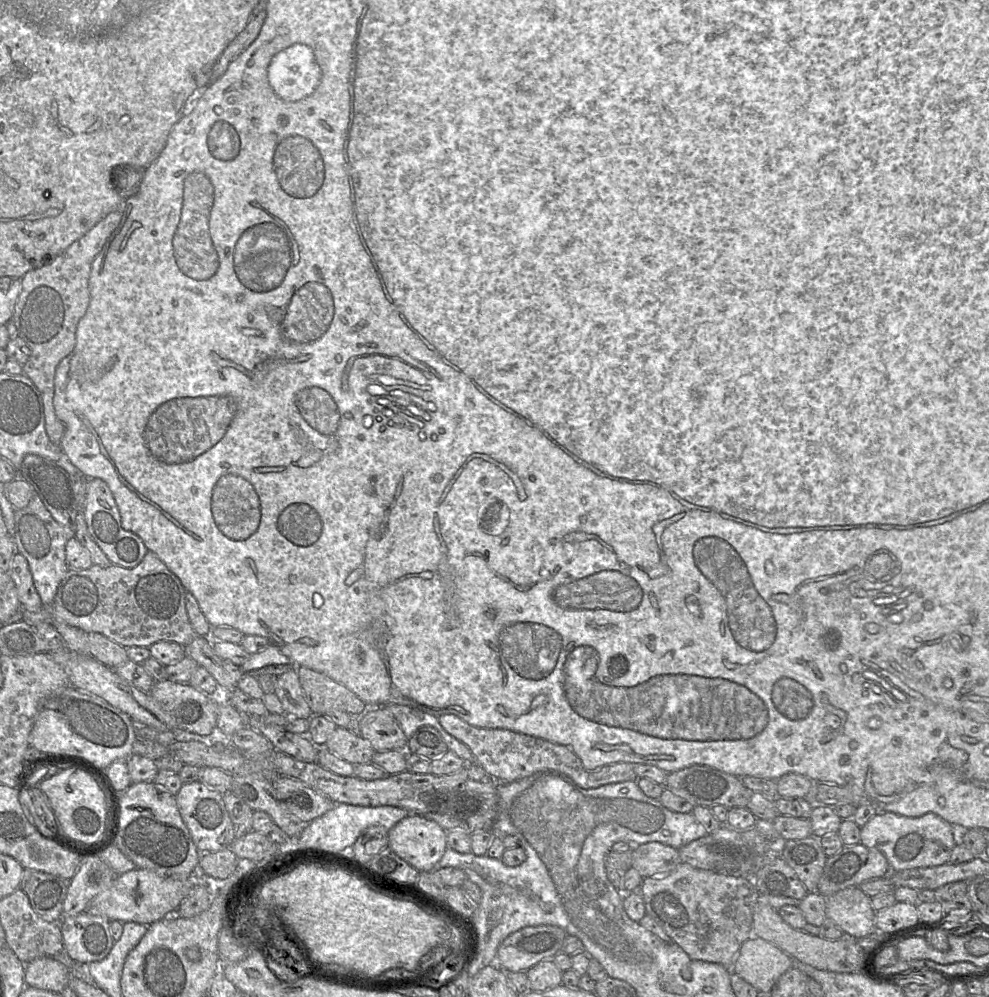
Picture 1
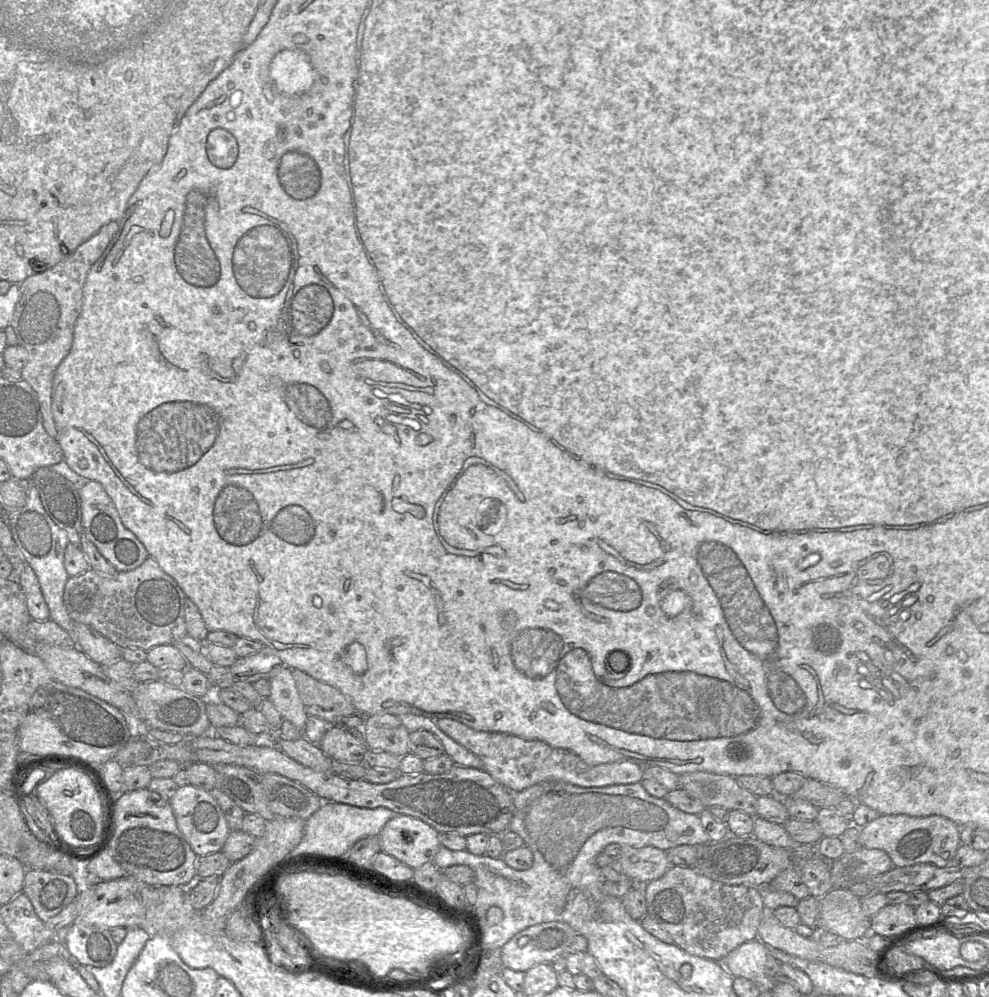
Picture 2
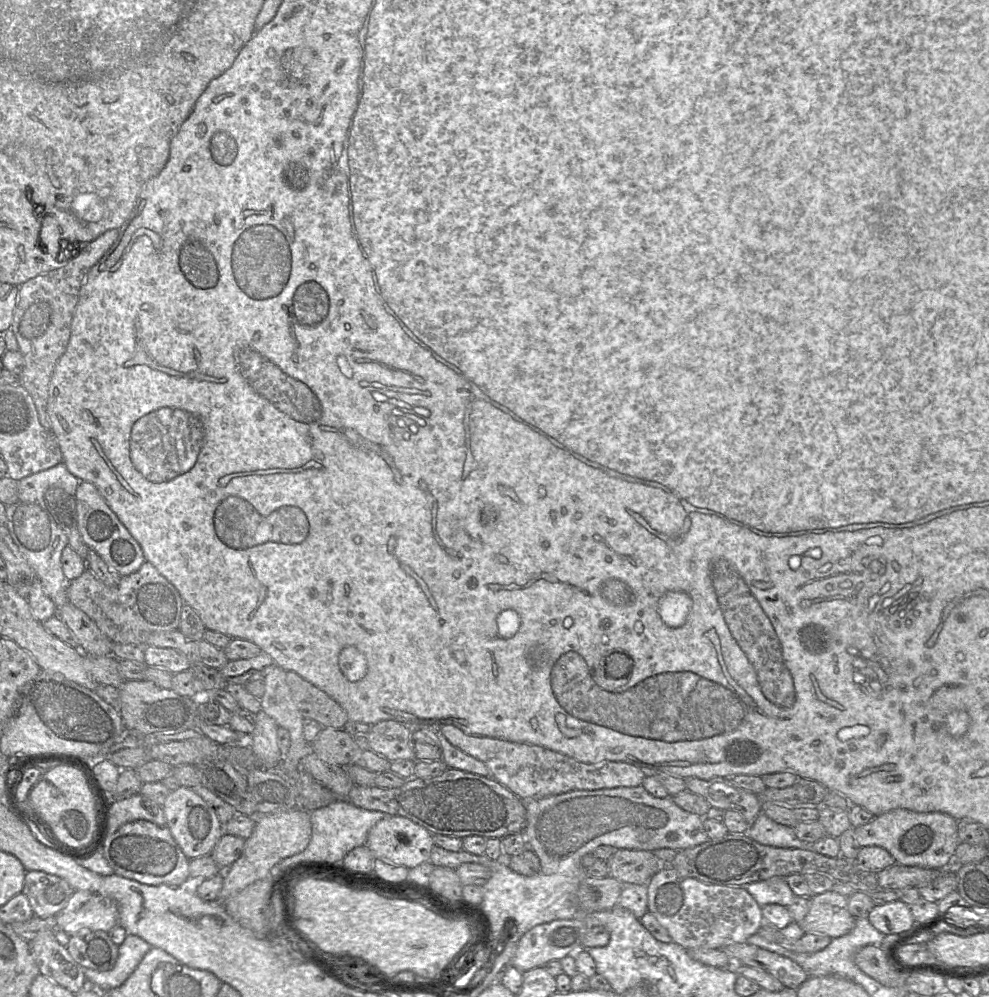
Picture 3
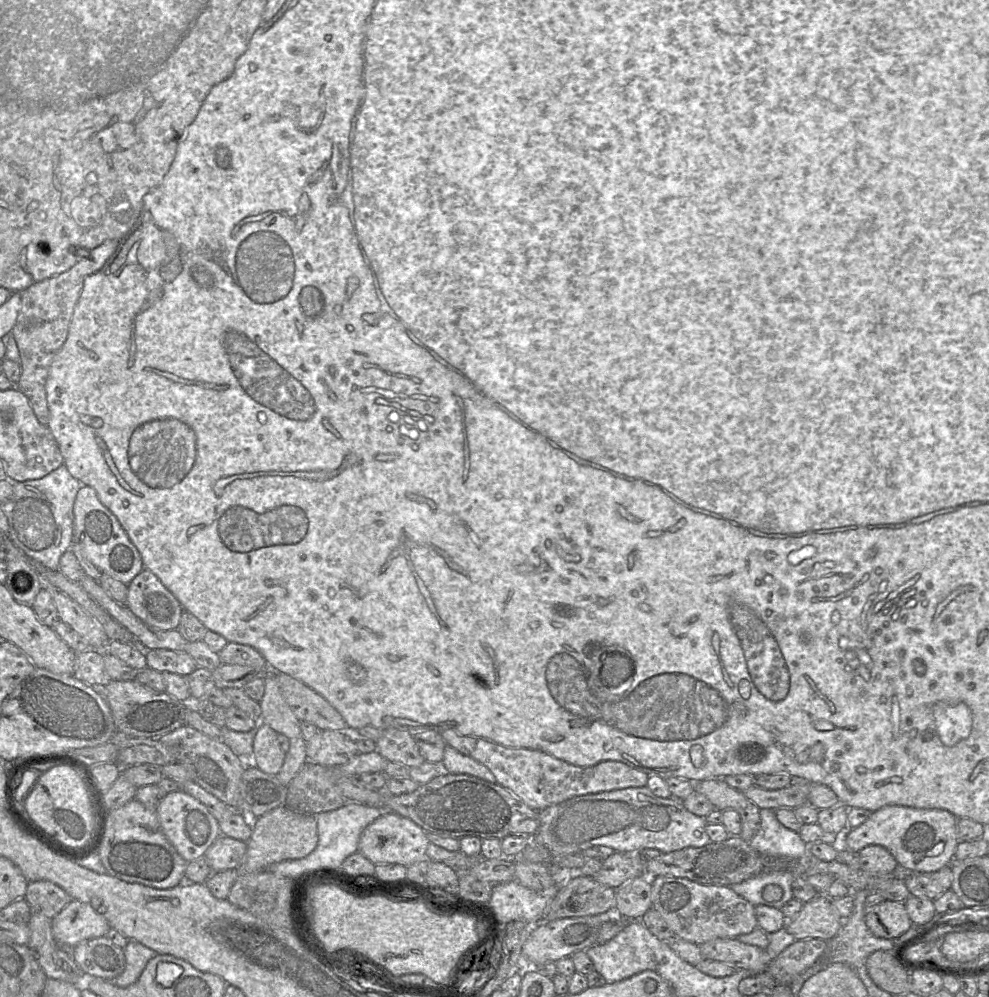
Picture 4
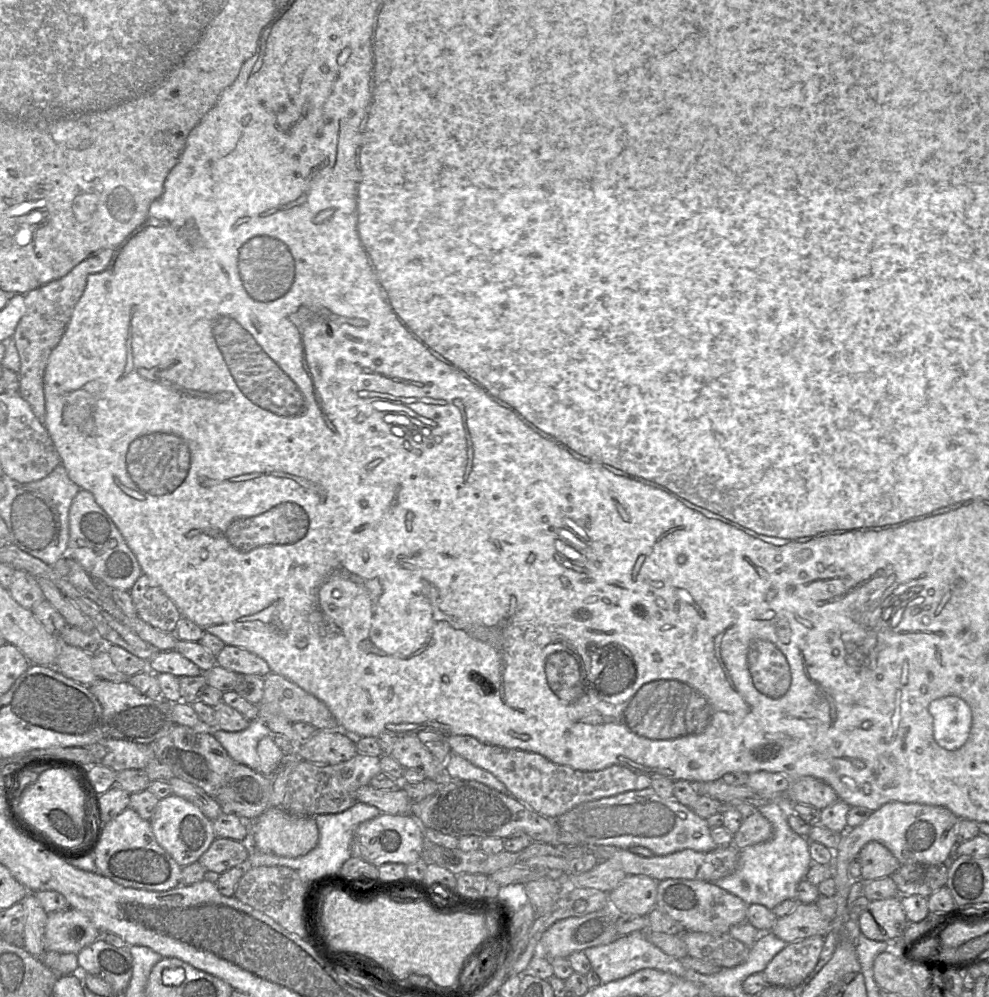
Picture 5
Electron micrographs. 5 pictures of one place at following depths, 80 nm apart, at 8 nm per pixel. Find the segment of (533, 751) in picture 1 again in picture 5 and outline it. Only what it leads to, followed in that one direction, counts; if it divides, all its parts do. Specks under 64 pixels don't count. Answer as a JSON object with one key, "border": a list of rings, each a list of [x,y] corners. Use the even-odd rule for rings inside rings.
{"border":[[[469,735],[446,736],[451,753],[487,770],[505,785],[511,796],[536,813],[552,820],[558,819],[583,802],[614,796],[626,791],[642,790],[651,785],[652,778],[649,776],[636,774],[619,765],[597,771],[581,771],[553,763],[535,752],[485,744]]]}

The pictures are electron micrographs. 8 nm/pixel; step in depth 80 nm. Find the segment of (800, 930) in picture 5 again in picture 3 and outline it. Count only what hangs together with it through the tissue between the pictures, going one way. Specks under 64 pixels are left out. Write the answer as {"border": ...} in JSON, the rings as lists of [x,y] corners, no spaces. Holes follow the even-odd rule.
{"border":[[[833,890],[813,895],[805,918],[799,922],[804,933],[837,938],[848,934],[856,918],[848,911],[847,898]]]}

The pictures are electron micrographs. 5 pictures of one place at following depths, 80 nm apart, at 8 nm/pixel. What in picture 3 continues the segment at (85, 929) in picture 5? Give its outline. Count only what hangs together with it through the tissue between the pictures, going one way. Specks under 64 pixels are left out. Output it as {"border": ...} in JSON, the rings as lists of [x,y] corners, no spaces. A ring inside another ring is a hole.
{"border":[[[75,891],[56,920],[57,929],[69,936],[83,929],[109,932],[119,925],[119,913],[110,898],[90,891]]]}

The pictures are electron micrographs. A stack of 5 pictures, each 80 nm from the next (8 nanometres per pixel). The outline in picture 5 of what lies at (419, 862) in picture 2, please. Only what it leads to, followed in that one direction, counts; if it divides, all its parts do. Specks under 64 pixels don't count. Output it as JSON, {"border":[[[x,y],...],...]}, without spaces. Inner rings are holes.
{"border":[[[381,813],[355,829],[351,842],[351,856],[380,867],[387,863],[410,865],[422,858],[424,828],[411,814]]]}

